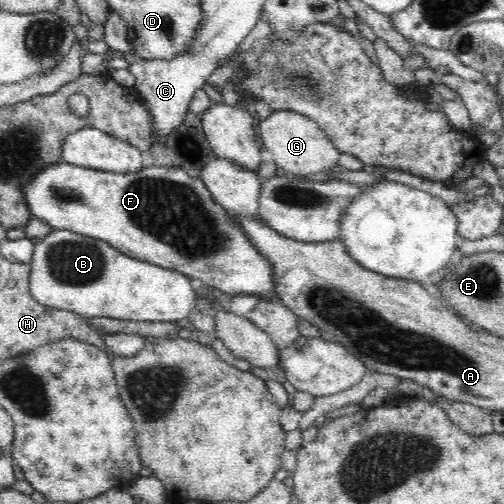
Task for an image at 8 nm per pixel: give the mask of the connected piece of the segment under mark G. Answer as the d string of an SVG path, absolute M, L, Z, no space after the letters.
M276 110L258 124L262 144L272 152L277 168L284 169L292 177L306 178L308 174L324 172L338 165L340 150L317 122L290 110Z

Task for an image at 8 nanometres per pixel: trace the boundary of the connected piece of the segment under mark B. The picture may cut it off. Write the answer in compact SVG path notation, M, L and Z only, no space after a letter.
M52 230L42 240L35 241L28 288L40 304L53 309L69 310L86 319L106 317L118 321L157 323L174 322L190 316L201 295L198 284L180 271L120 254L120 250L107 242L71 230Z

